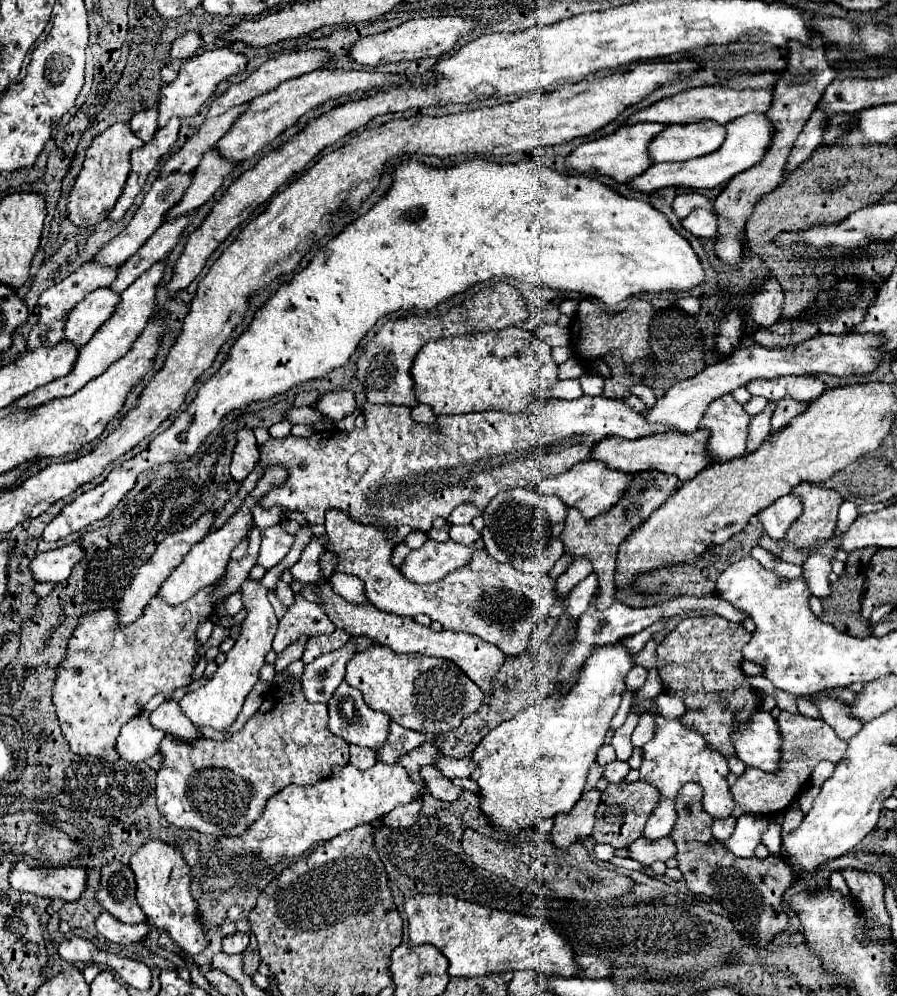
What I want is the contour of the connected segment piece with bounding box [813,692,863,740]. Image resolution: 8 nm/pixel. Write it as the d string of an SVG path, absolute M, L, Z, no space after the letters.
M819 692L813 700L813 704L819 708L821 716L833 726L833 730L841 736L841 738L851 738L855 736L863 722L859 718L853 718L849 712L849 704L845 704L845 700L835 698L835 696L827 696L825 692Z

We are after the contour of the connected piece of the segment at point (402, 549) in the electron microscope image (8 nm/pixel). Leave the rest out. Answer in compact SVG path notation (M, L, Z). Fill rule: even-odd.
M401 542L401 544L397 544L395 546L395 550L393 550L393 558L391 558L391 562L393 562L393 566L401 566L403 564L403 560L407 558L407 554L411 552L411 548L405 544L405 542Z

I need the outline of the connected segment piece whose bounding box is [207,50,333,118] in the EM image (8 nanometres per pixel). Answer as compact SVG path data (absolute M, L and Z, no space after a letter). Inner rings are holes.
M307 50L307 52L291 52L291 54L277 56L277 58L273 58L273 60L267 60L267 62L265 62L261 68L257 68L245 82L231 86L225 94L221 94L219 98L215 98L215 102L211 104L207 116L213 118L213 116L219 116L219 114L227 112L227 110L233 108L233 106L251 102L253 98L257 98L257 96L261 96L261 94L265 94L265 92L271 92L275 86L279 86L279 84L285 82L285 80L297 78L297 76L303 76L303 74L309 74L309 72L313 72L313 70L319 70L319 68L327 66L327 64L331 62L331 58L333 58L333 54L327 52L327 50Z

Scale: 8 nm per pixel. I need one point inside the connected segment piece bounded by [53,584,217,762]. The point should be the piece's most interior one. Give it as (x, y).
(111, 671)

